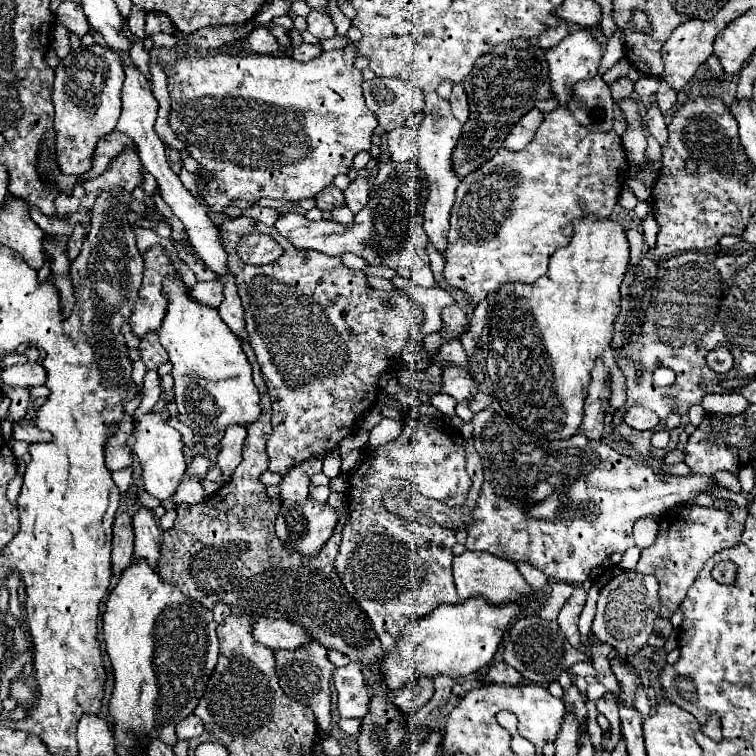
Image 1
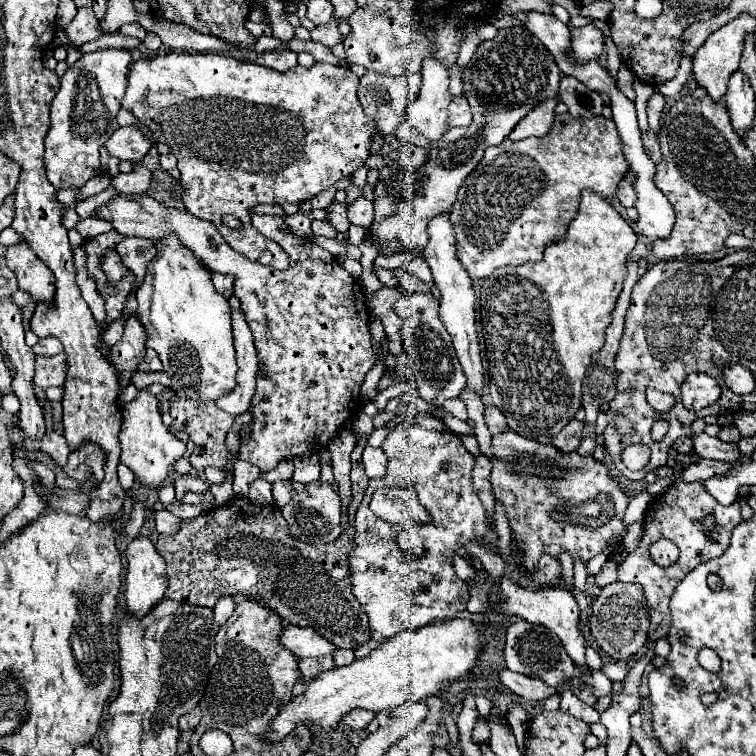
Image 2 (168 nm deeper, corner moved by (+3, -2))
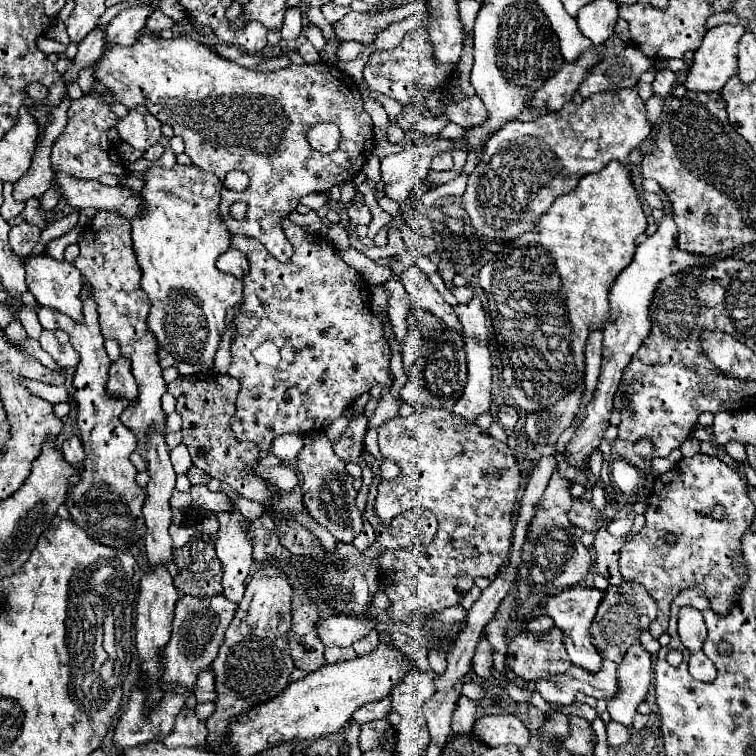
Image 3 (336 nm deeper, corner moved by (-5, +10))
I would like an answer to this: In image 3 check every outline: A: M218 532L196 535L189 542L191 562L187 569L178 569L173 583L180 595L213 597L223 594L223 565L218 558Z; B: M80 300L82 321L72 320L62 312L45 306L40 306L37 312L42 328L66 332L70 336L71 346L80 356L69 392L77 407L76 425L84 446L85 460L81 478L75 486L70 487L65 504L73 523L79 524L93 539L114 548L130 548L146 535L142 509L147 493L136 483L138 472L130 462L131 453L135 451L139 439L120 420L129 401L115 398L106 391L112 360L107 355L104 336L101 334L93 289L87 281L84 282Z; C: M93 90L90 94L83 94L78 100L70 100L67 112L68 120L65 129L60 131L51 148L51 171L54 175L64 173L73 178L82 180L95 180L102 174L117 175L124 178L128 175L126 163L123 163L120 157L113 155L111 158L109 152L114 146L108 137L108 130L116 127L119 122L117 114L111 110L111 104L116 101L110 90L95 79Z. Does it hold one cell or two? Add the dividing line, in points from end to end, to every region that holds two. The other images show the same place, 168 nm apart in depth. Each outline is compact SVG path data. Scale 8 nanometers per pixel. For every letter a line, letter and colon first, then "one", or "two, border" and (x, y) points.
A: one
B: one
C: one

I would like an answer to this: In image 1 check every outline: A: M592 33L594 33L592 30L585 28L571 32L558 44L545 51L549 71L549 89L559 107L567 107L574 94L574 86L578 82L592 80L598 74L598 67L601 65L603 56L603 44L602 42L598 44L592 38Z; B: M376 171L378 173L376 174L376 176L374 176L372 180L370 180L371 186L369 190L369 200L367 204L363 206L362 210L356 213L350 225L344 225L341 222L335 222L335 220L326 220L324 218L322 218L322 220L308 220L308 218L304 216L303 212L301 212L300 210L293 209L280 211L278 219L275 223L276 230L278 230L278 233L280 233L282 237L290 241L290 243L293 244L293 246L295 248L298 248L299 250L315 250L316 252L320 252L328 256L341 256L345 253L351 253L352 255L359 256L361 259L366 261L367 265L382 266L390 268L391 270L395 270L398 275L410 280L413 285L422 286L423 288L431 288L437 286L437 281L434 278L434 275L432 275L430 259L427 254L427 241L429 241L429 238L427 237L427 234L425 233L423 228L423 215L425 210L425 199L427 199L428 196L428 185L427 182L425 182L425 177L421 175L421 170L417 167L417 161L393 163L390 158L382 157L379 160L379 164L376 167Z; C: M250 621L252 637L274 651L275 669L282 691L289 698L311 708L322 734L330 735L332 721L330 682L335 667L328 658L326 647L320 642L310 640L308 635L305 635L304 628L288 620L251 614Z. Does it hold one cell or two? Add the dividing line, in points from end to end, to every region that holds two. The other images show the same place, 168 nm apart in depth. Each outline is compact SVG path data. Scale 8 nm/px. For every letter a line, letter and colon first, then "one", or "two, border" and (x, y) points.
A: one
B: one
C: two, border (309, 639), (306, 643), (302, 643), (292, 649), (278, 648), (274, 651)

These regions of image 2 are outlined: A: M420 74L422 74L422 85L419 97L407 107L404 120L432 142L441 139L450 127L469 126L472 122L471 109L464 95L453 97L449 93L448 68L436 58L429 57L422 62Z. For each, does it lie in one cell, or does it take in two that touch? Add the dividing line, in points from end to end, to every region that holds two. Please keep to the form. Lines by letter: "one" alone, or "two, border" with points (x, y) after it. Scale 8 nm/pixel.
A: two, border (454, 97), (447, 107), (447, 125), (449, 127)

